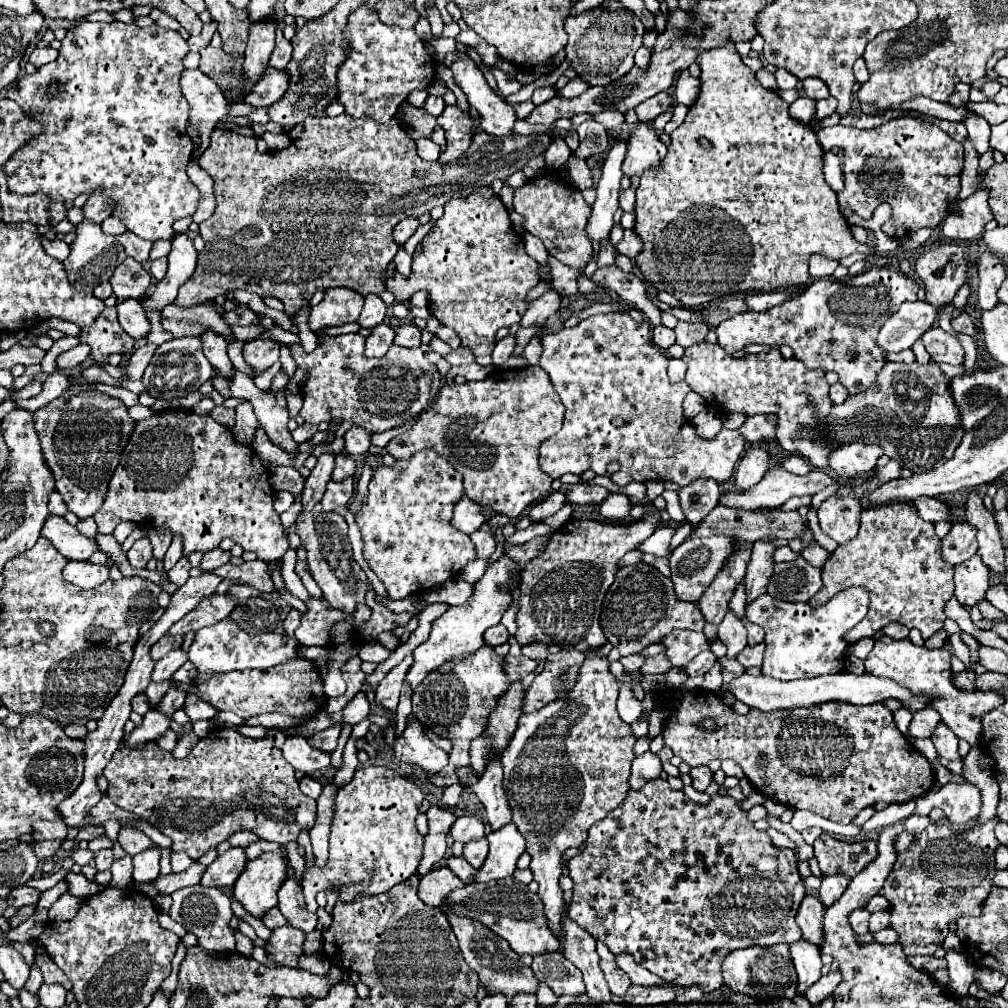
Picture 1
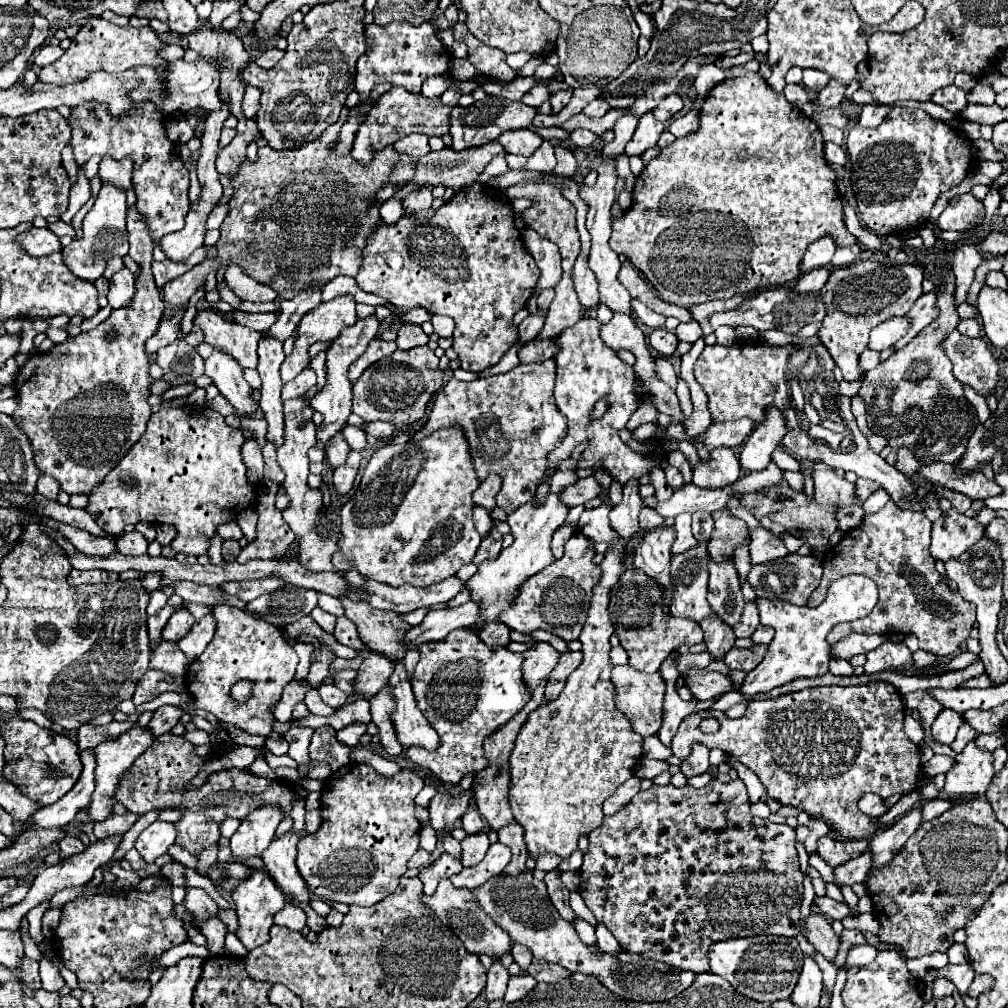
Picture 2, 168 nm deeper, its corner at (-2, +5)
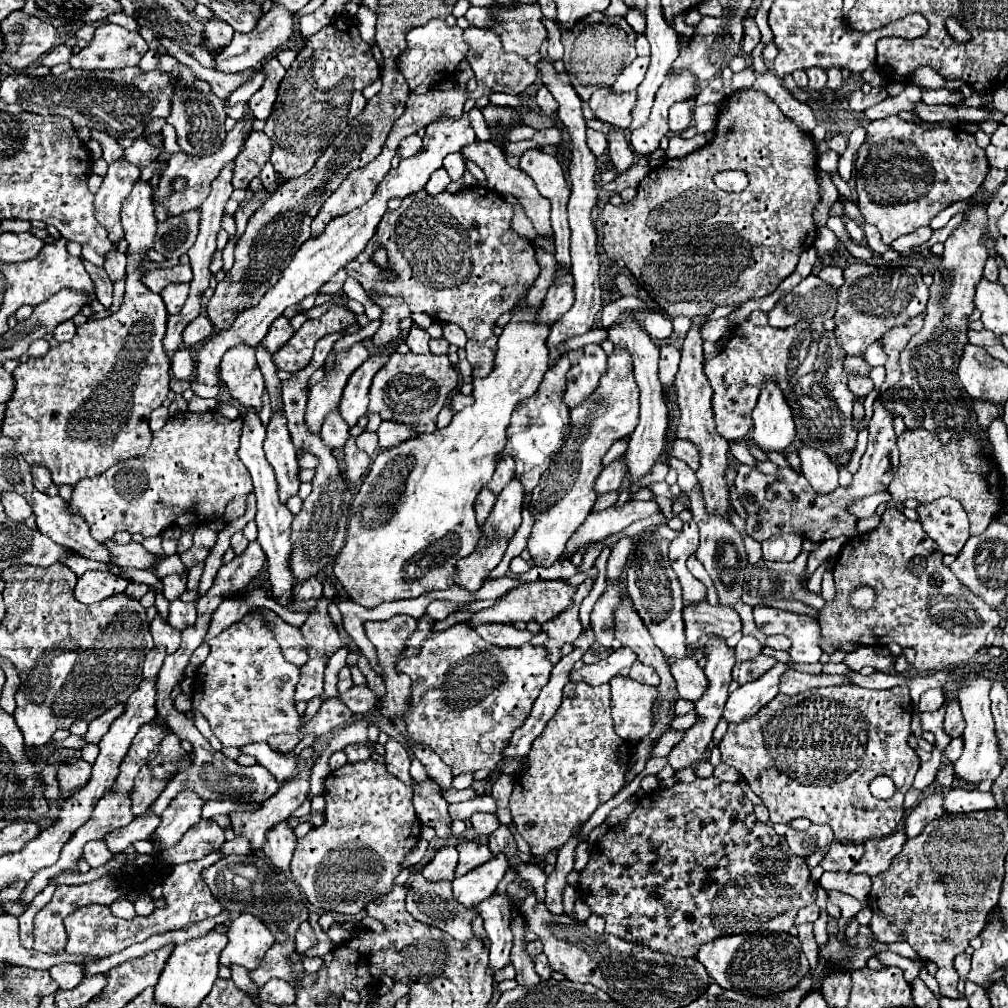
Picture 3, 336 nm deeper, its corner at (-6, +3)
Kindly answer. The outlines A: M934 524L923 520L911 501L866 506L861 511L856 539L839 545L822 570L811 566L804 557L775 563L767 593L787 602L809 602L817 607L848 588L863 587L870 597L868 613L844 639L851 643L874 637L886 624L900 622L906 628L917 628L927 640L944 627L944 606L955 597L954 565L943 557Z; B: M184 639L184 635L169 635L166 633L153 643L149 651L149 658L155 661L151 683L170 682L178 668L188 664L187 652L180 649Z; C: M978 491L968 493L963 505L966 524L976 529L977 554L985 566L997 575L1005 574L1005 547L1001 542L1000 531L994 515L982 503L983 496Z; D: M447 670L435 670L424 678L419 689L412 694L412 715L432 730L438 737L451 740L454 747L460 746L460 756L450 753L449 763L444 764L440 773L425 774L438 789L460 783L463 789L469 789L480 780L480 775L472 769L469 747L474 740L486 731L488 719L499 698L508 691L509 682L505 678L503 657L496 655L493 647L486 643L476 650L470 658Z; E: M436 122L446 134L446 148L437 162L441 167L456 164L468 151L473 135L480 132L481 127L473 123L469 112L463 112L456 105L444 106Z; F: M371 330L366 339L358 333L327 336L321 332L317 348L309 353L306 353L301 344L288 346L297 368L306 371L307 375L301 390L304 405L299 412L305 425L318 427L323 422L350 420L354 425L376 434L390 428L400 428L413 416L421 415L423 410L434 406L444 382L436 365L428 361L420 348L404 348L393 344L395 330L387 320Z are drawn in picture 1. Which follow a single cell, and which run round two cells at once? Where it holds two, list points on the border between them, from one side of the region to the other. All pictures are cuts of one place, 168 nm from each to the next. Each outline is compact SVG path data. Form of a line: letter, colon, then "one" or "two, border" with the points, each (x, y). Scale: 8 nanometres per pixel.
A: two, border (821, 570), (822, 584), (809, 601)
B: two, border (179, 649), (172, 649), (155, 661)
C: one
D: two, border (470, 765), (459, 766), (455, 770), (459, 782)
E: one
F: two, border (365, 339), (363, 354), (367, 357), (383, 355), (392, 343)

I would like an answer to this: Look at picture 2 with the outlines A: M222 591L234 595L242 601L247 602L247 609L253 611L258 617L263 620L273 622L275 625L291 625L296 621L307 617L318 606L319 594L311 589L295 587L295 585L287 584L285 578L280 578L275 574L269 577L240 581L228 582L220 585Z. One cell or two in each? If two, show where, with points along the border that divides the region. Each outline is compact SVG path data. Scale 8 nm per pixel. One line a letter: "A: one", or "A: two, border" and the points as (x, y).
A: two, border (287, 584), (282, 588), (263, 593), (247, 602)

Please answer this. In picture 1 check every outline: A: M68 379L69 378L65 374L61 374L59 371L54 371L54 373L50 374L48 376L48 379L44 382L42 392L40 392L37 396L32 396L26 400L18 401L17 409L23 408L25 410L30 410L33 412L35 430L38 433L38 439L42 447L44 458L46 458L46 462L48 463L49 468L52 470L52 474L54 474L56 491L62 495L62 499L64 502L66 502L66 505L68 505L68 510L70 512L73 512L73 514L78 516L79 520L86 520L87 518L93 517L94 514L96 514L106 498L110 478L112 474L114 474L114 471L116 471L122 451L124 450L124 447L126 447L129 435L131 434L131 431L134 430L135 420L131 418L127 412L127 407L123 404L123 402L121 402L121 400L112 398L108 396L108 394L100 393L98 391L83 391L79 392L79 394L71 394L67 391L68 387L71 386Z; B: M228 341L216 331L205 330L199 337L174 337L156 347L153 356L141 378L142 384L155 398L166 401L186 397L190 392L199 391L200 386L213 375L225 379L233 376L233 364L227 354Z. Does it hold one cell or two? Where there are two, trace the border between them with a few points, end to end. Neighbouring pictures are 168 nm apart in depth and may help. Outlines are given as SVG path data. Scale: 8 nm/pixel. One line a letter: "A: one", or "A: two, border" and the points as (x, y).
A: two, border (66, 391), (42, 405), (33, 413)
B: two, border (199, 336), (203, 355), (209, 361), (215, 374)

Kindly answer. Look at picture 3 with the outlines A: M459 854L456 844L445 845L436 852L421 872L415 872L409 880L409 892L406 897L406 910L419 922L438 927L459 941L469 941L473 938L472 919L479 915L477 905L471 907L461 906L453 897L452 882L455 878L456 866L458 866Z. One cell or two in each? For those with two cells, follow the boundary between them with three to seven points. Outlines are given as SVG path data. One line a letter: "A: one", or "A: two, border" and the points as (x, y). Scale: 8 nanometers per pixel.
A: two, border (421, 872), (426, 879), (434, 882), (444, 880), (450, 882)

